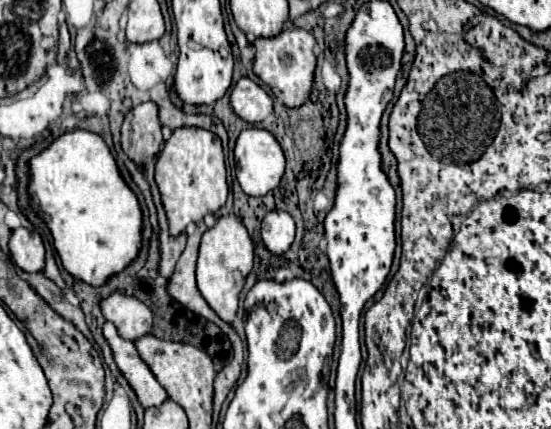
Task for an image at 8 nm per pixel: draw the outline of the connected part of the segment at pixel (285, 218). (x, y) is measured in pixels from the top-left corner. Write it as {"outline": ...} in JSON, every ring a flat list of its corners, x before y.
{"outline":[[274,210,262,220,262,242,272,256,282,256,294,242,294,220,288,212]]}

